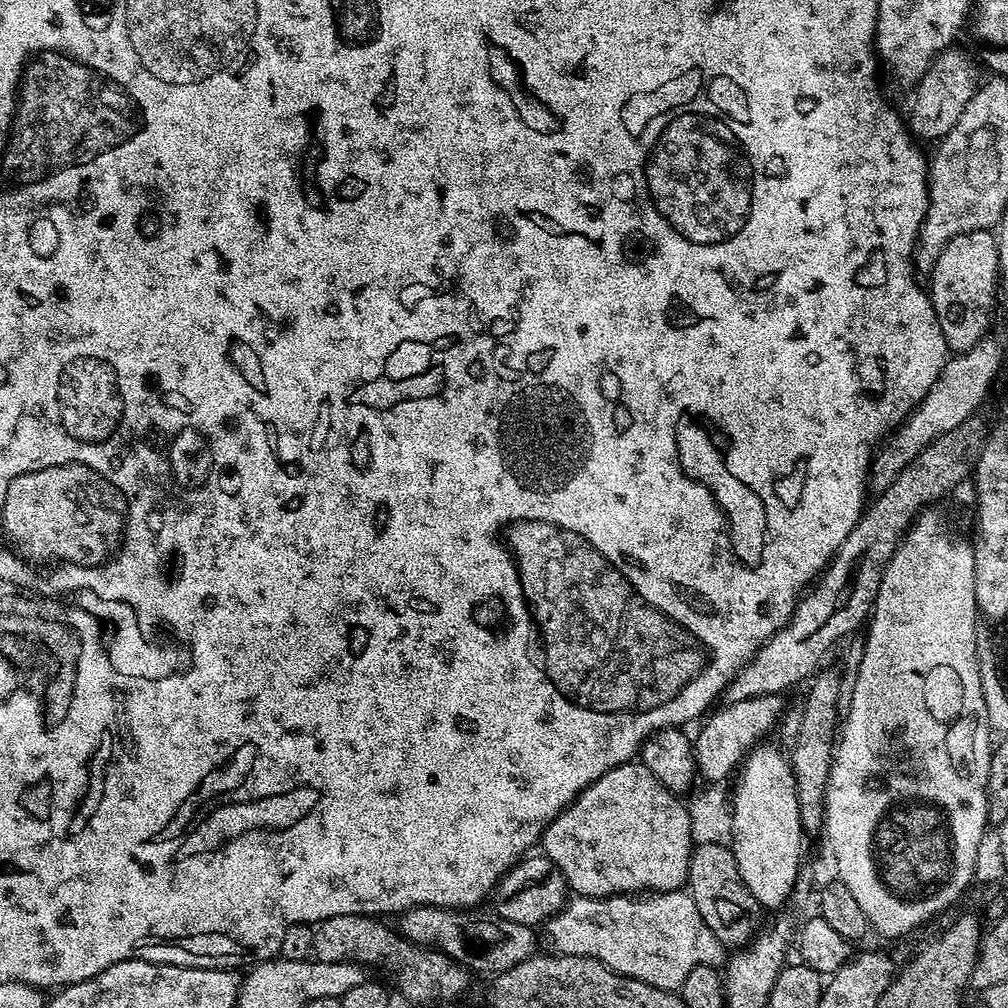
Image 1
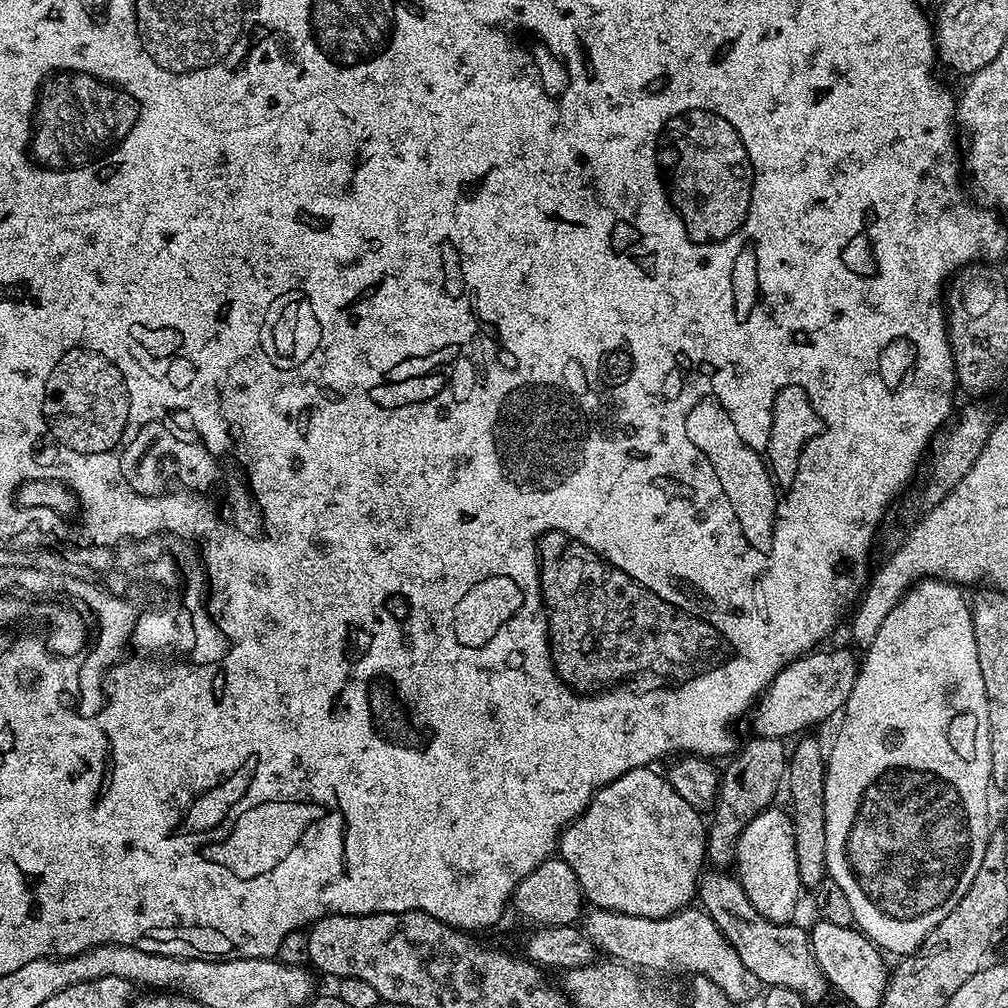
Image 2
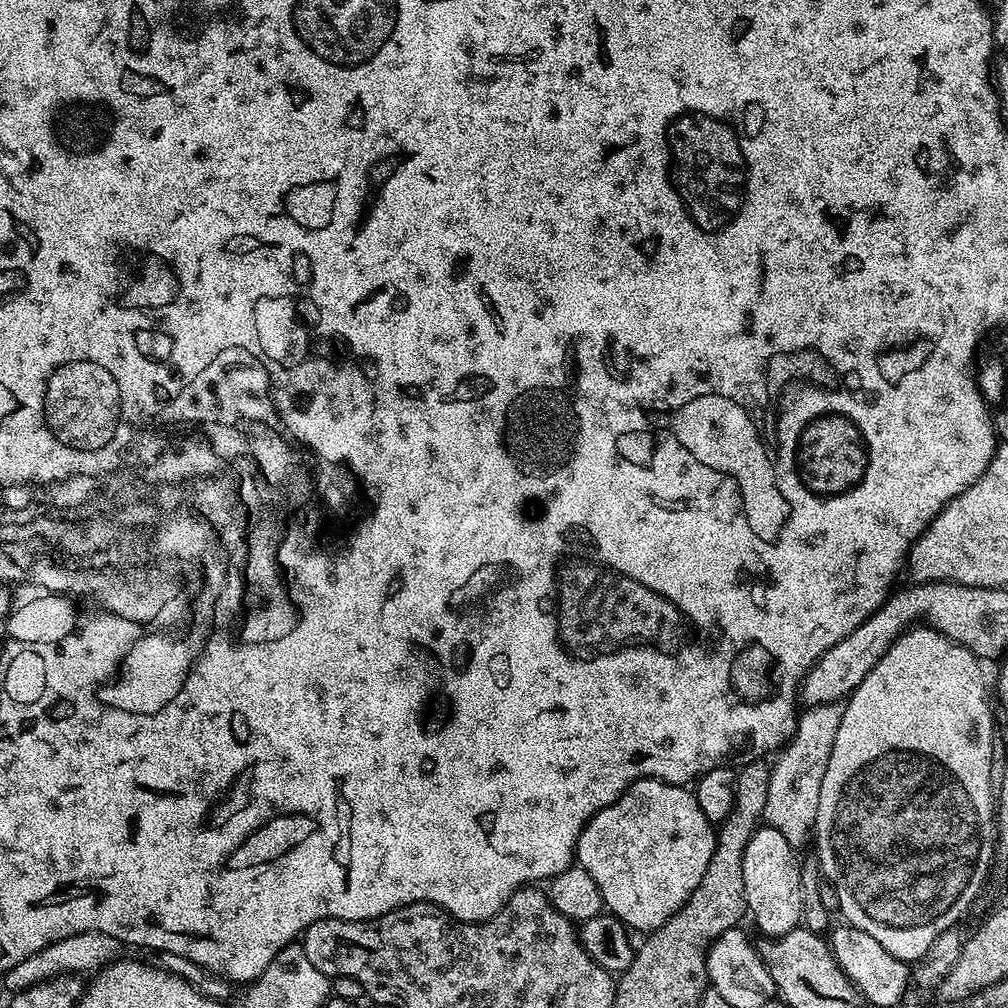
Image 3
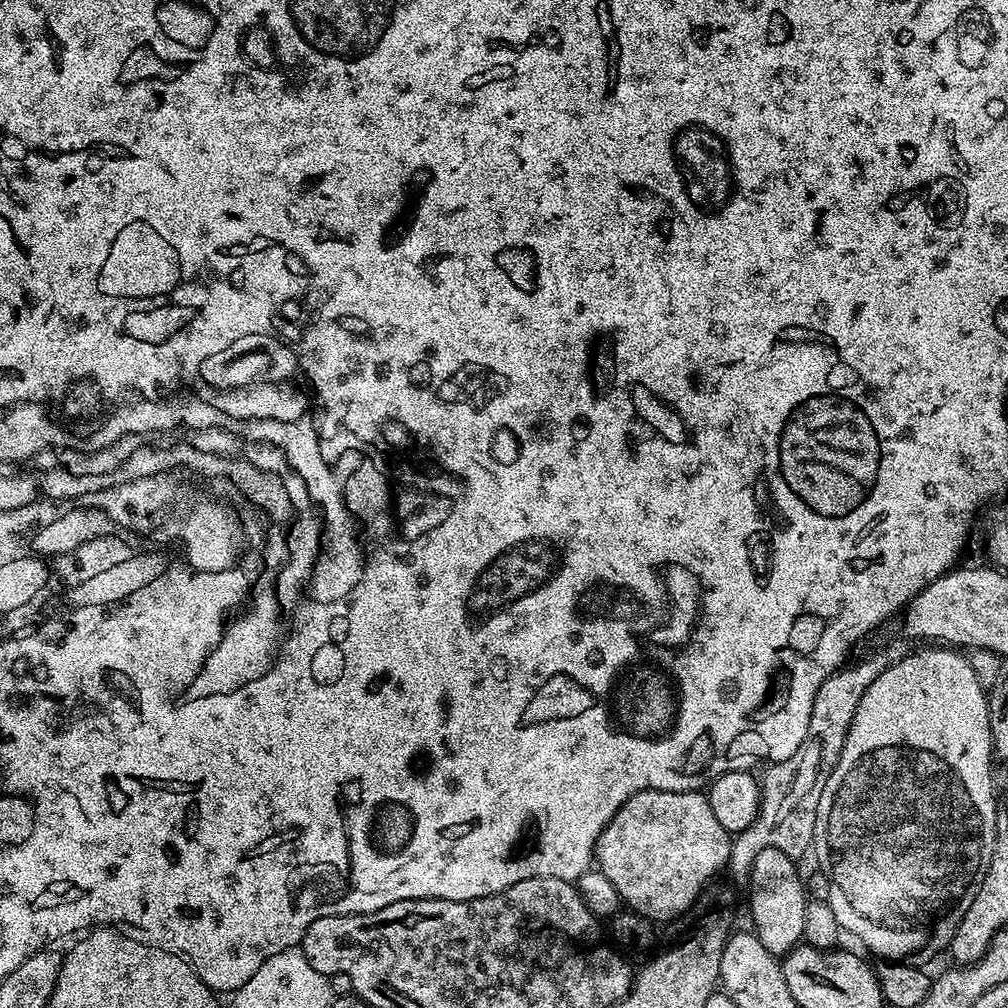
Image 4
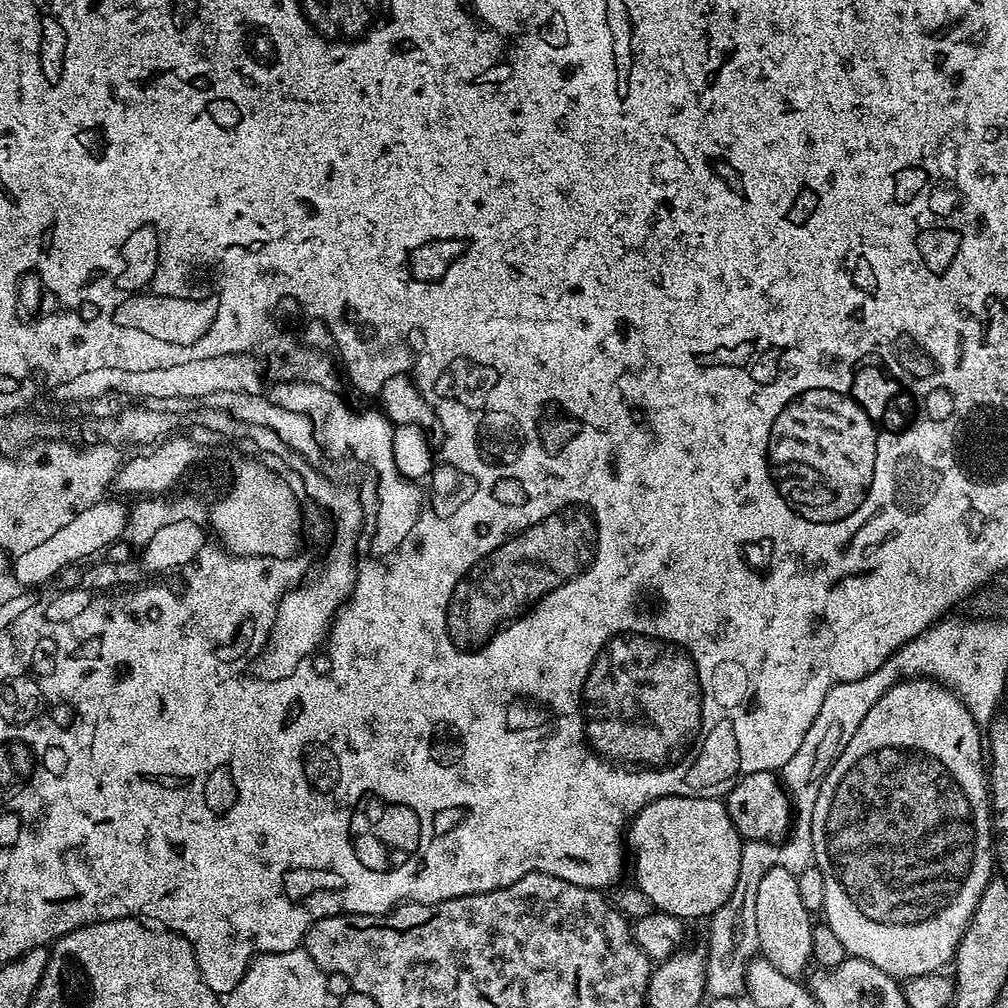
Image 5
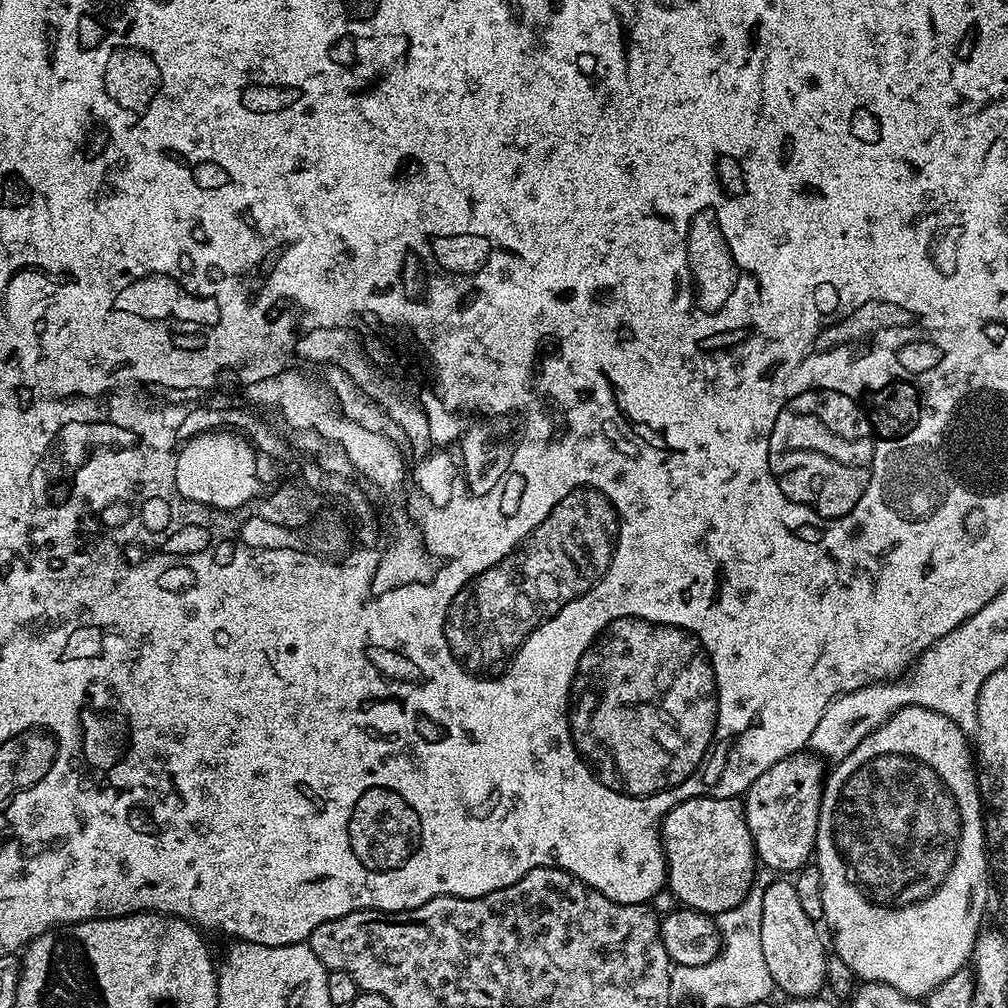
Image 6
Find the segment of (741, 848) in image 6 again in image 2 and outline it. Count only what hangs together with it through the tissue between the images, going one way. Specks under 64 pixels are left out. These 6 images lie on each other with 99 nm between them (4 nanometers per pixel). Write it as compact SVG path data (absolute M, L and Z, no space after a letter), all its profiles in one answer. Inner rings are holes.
M652 766L635 768L626 774L622 774L614 782L610 782L605 788L599 788L592 801L588 803L587 810L560 833L559 859L564 860L566 866L570 866L570 870L574 870L574 878L578 878L578 882L582 886L584 899L593 909L660 920L663 916L673 916L675 912L689 907L697 895L700 877L706 868L706 820L701 813L694 810L694 806L690 806L690 802L685 802L679 796L678 790L674 790L674 786L670 786L667 775L660 773L659 776L655 772L656 770Z

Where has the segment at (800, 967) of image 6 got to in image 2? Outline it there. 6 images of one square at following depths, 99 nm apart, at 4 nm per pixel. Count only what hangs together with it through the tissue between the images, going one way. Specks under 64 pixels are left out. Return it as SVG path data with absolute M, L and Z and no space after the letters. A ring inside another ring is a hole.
M779 806L766 808L752 819L746 830L742 830L734 868L744 893L758 914L773 920L775 924L787 924L795 917L792 915L800 904L802 889L798 878L796 830L791 815L785 809L783 812Z

